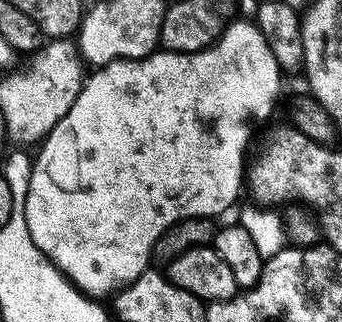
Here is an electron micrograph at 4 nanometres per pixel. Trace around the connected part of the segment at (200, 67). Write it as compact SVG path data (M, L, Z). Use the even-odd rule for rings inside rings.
M241 18L230 23L209 48L198 52L155 50L139 60L114 60L110 64L95 67L91 72L94 73L85 77L76 102L72 102L72 110L68 110L68 114L64 114L64 118L56 122L45 140L41 141L37 149L38 156L36 152L33 157L24 202L24 218L28 222L28 234L32 234L32 242L62 271L62 275L83 294L91 298L103 298L102 296L109 297L121 292L151 267L154 244L160 234L168 230L168 226L193 216L218 218L221 212L228 211L237 202L238 195L244 192L244 169L248 164L246 147L250 144L250 135L257 124L264 123L273 114L284 73L278 67L264 34L260 34L257 23L250 21L249 24Z

